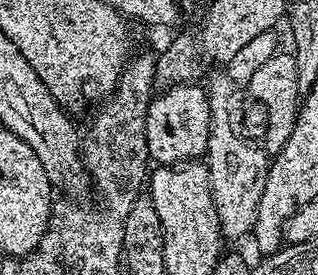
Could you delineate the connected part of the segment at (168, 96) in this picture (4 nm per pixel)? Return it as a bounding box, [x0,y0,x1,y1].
[145,82,209,166]

